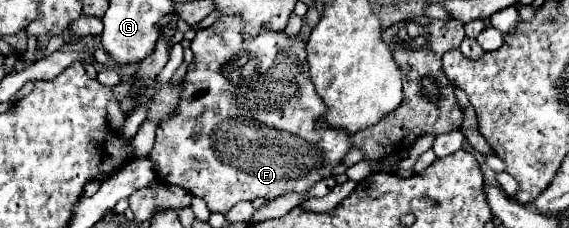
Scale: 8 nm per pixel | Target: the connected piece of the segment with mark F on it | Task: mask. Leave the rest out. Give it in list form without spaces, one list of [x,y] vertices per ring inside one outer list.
[[[221,16],[213,26],[205,28],[205,30],[199,30],[195,34],[195,38],[191,40],[191,50],[193,50],[193,62],[189,64],[189,72],[185,74],[185,92],[181,92],[181,100],[177,104],[177,112],[159,124],[157,128],[157,140],[155,140],[155,146],[149,154],[149,158],[153,160],[155,164],[155,170],[159,174],[159,178],[167,184],[177,184],[185,190],[189,190],[193,196],[199,196],[207,202],[209,210],[211,212],[229,212],[237,202],[241,200],[253,200],[257,196],[265,198],[265,200],[273,200],[285,192],[305,192],[309,190],[315,182],[323,180],[323,178],[329,178],[331,176],[331,170],[341,164],[343,156],[349,152],[351,148],[351,136],[345,134],[345,132],[339,132],[339,130],[325,130],[325,128],[315,128],[317,124],[317,116],[321,116],[325,112],[325,104],[321,102],[321,98],[317,96],[311,80],[309,80],[309,74],[307,74],[307,62],[305,62],[305,42],[295,36],[295,38],[287,38],[283,32],[271,32],[271,30],[261,30],[257,38],[253,40],[245,40],[241,36],[241,18],[237,16]]]

